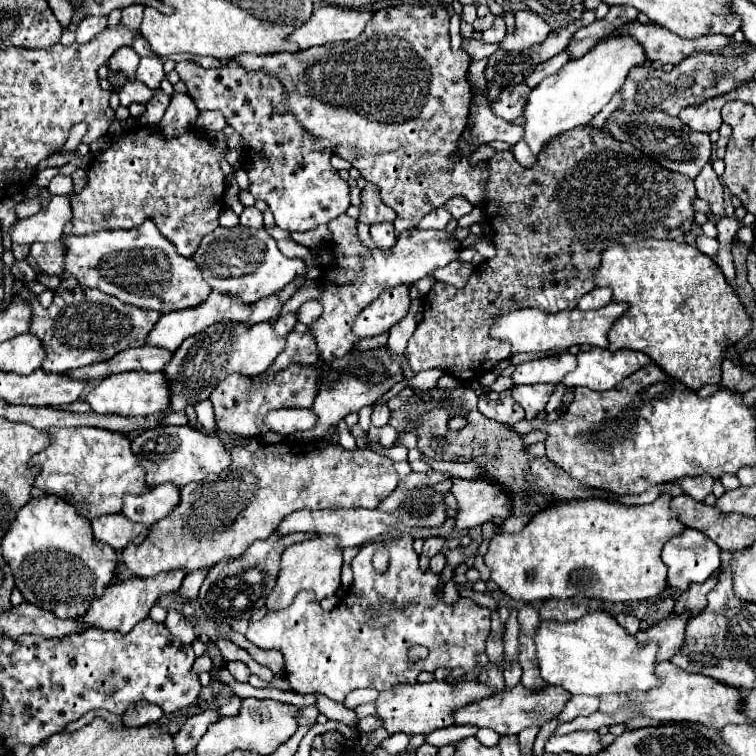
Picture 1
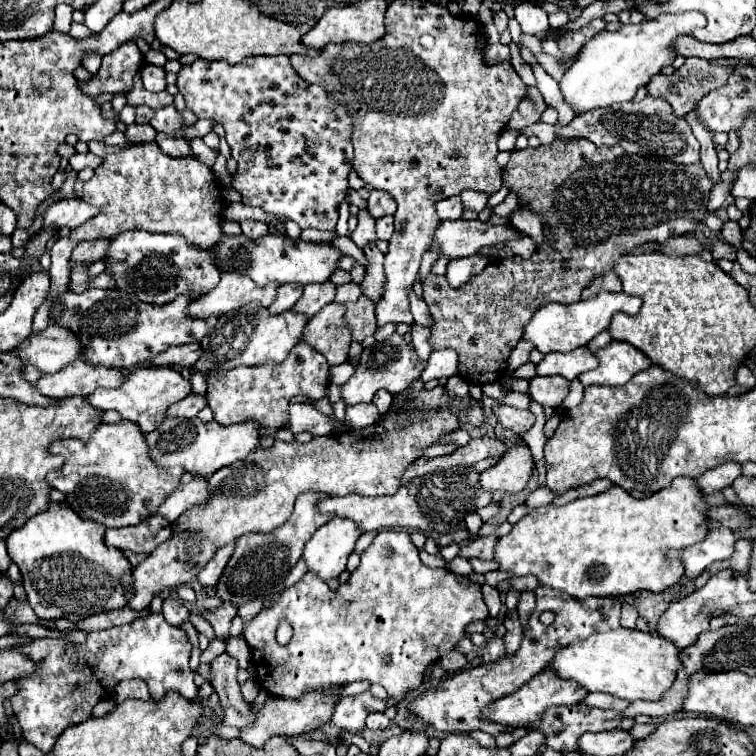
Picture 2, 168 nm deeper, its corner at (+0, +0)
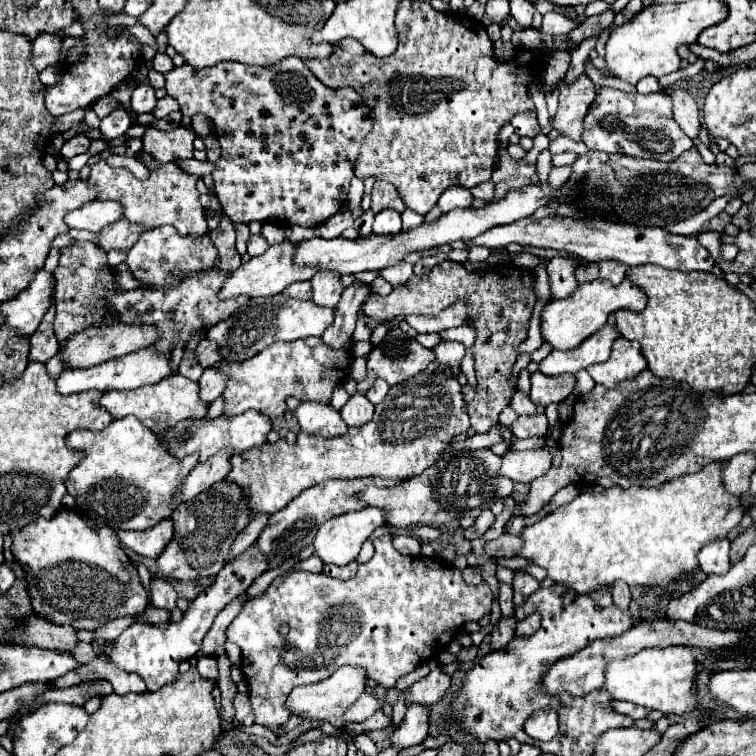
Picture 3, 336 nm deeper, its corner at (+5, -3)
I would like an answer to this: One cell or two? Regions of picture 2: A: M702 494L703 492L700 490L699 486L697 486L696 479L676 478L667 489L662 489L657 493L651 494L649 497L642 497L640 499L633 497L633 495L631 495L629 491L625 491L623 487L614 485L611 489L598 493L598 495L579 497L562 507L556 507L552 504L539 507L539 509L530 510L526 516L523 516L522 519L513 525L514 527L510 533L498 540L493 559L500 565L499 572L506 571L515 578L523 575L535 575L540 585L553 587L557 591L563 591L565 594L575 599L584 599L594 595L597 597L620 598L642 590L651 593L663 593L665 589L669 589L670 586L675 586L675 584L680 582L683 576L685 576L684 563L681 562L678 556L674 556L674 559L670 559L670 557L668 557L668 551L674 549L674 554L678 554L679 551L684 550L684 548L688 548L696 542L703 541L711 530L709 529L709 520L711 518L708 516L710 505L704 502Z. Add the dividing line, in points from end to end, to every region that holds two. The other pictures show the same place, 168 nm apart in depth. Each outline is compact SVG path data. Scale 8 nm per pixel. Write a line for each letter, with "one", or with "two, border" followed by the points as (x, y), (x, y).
A: one

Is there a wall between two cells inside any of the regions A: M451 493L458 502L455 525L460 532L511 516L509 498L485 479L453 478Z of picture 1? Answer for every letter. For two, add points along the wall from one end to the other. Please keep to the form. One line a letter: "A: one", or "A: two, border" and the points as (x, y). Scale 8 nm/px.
A: one

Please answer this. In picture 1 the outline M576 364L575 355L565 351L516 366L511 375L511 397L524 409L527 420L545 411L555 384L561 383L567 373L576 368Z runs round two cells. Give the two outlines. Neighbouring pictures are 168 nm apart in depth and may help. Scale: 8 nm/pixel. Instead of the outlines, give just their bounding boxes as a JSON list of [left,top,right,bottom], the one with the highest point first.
[[511,352,576,386],[511,382,555,418]]

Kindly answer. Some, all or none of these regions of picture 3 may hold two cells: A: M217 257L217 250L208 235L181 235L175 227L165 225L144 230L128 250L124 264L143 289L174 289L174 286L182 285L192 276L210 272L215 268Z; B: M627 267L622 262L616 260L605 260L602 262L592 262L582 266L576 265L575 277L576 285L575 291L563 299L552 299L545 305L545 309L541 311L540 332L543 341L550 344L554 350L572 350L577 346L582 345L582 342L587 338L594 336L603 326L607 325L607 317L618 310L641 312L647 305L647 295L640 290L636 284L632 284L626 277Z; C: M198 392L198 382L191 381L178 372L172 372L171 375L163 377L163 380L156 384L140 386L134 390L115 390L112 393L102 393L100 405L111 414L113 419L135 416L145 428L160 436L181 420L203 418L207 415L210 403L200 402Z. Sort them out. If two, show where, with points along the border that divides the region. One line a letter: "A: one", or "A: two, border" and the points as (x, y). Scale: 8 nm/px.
A: one
B: two, border (625, 276), (617, 285), (613, 285), (606, 280), (584, 281), (578, 285)
C: one

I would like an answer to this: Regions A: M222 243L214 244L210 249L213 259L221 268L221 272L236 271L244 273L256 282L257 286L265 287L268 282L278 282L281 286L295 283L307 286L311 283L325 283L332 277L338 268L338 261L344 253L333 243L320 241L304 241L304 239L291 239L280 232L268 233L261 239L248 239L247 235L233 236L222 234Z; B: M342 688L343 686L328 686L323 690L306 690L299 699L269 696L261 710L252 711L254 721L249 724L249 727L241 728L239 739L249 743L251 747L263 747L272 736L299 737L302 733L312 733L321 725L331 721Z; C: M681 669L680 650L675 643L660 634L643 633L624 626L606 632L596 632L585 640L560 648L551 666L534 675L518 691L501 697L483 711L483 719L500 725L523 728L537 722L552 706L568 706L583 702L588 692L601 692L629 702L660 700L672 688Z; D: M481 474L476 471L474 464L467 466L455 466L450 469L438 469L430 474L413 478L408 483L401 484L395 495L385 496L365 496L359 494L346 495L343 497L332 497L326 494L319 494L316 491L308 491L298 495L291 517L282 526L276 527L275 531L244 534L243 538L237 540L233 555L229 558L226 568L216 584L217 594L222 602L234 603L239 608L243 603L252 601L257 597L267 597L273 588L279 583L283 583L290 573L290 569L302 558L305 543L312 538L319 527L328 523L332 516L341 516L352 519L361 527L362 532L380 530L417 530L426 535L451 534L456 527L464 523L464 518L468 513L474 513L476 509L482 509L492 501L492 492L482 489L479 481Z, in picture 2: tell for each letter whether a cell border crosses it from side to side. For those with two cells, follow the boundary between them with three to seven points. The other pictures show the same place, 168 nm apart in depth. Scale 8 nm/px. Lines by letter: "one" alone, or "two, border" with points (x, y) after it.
A: one
B: one
C: two, border (551, 666), (561, 678), (571, 678), (588, 691)
D: two, border (328, 497), (321, 499), (316, 504), (316, 507), (324, 513), (331, 513), (333, 515)

